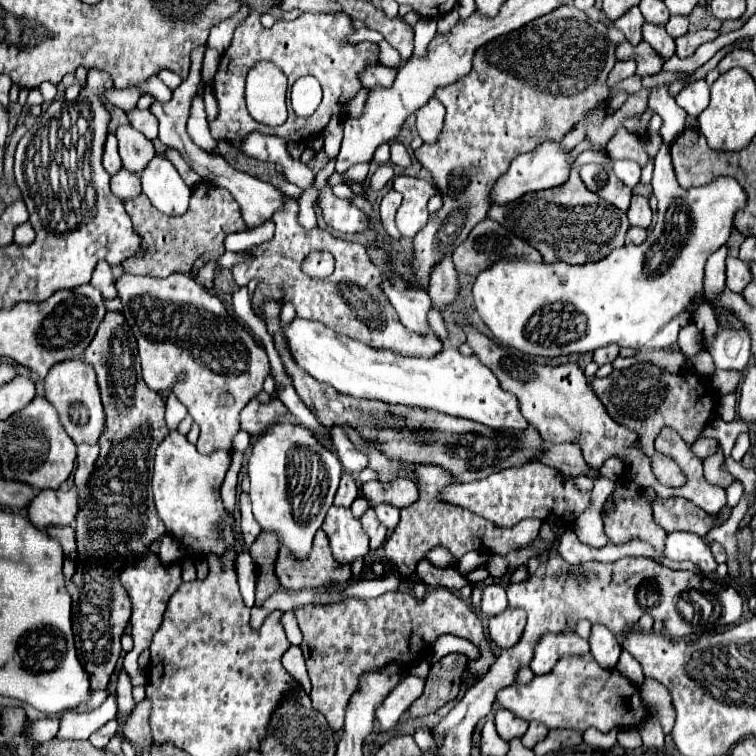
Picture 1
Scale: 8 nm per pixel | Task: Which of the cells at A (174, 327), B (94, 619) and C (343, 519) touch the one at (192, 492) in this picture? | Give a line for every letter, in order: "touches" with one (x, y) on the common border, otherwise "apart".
A: touches (212, 452)
B: touches (151, 487)
C: apart

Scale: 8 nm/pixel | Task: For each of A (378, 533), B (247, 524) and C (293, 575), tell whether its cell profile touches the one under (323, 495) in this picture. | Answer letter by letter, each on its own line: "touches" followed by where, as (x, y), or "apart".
A: apart
B: touches (254, 516)
C: touches (294, 556)

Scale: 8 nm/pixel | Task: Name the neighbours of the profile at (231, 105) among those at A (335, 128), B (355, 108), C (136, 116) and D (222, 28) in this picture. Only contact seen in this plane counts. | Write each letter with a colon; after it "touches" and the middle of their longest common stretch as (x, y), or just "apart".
A: touches (329, 122)
B: touches (351, 100)
C: apart
D: touches (232, 34)

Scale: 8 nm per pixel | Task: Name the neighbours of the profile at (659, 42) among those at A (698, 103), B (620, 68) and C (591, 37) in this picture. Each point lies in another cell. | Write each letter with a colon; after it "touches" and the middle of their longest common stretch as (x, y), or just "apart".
A: apart
B: apart
C: apart

